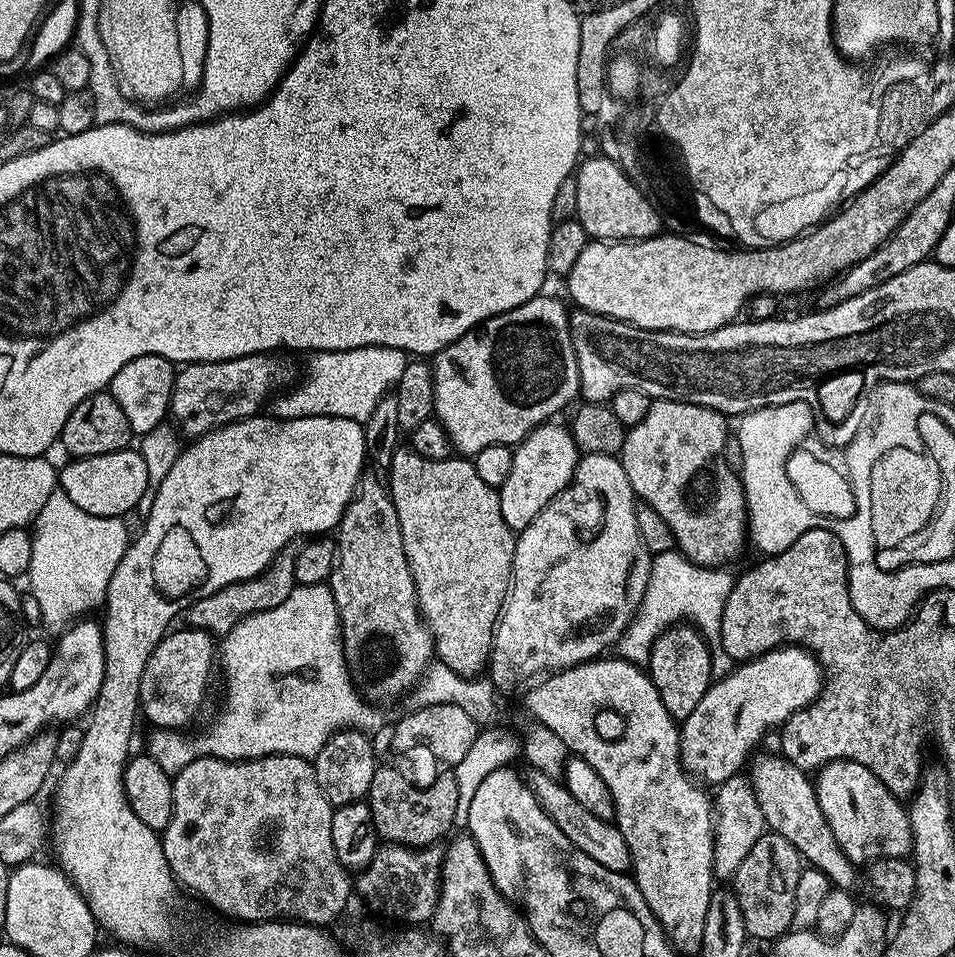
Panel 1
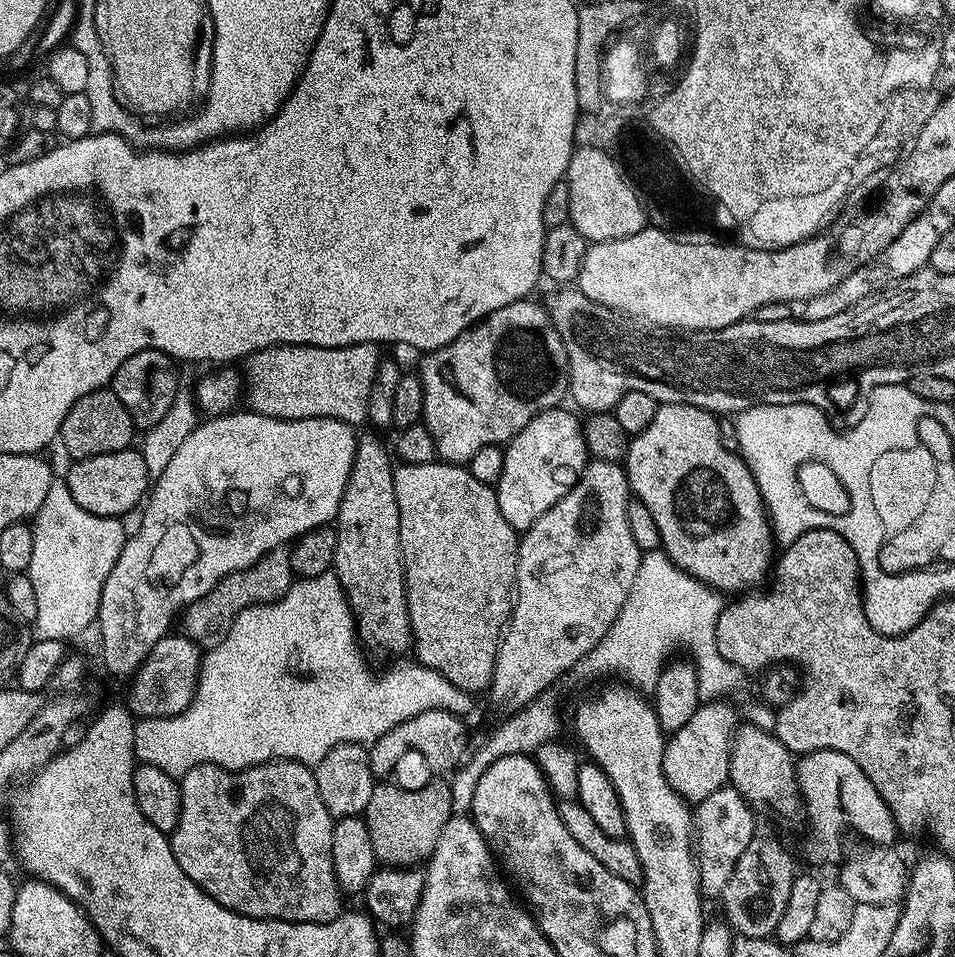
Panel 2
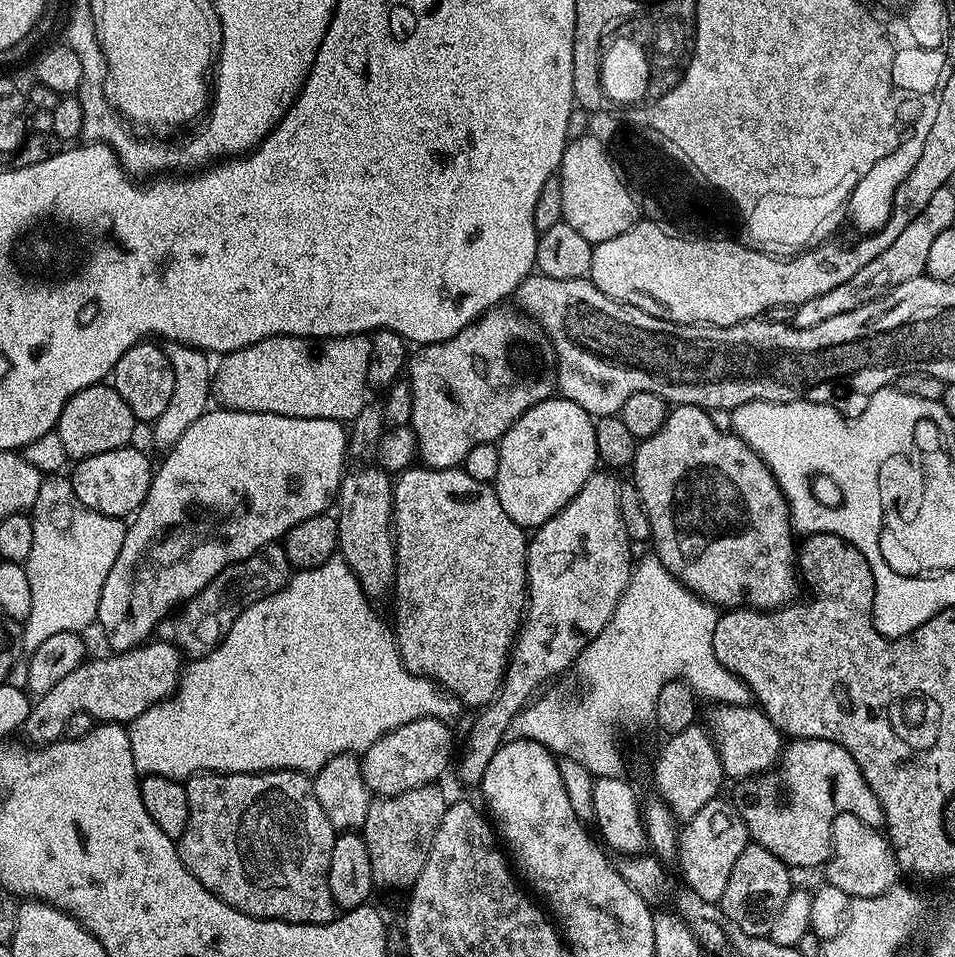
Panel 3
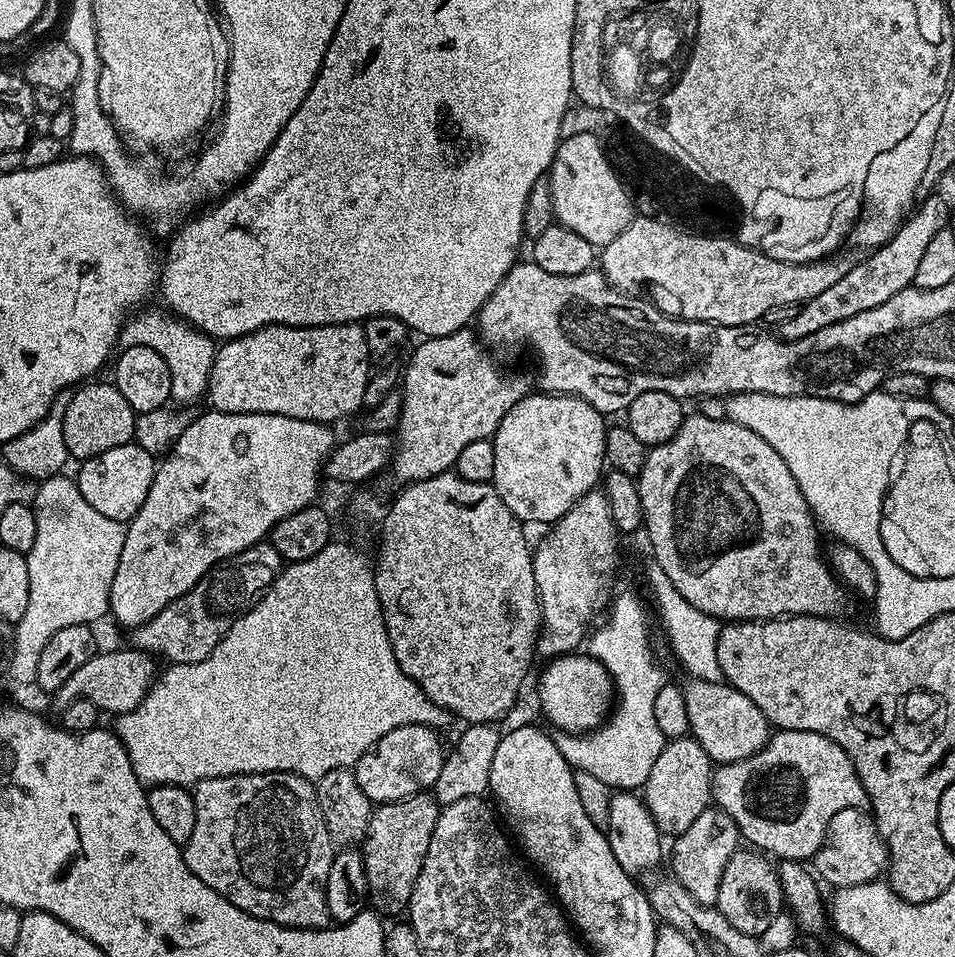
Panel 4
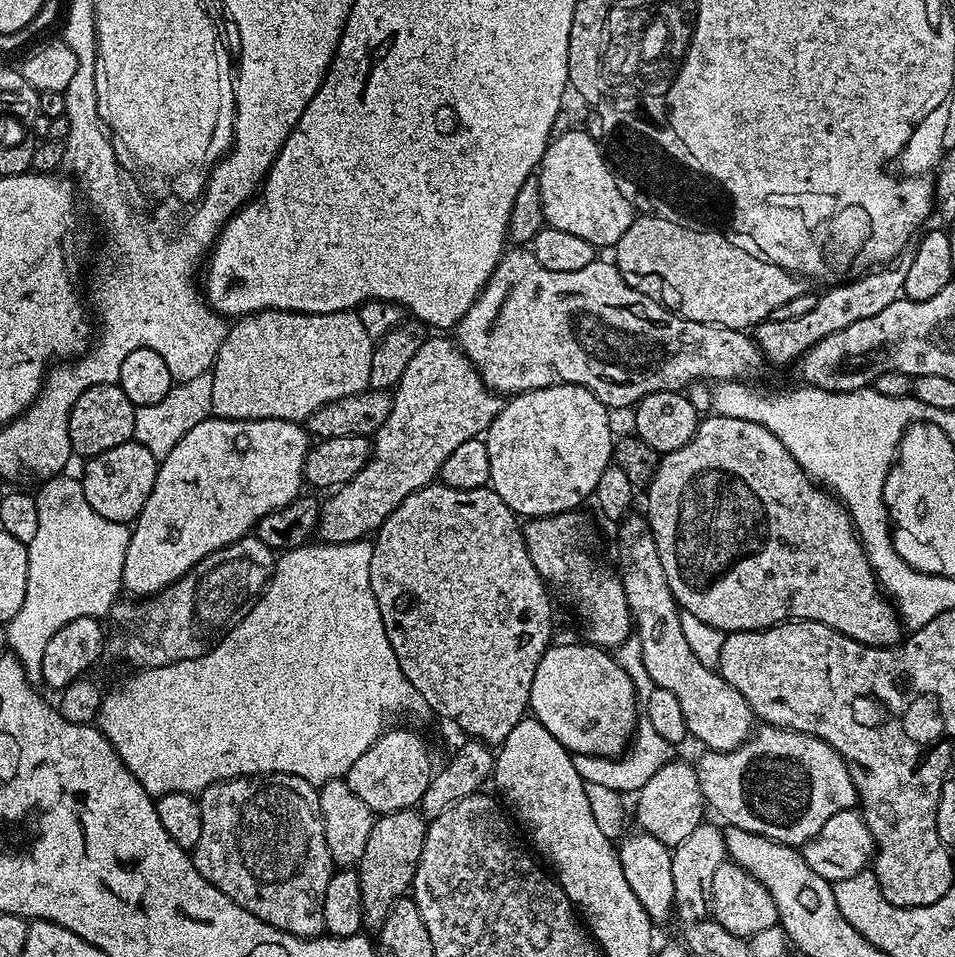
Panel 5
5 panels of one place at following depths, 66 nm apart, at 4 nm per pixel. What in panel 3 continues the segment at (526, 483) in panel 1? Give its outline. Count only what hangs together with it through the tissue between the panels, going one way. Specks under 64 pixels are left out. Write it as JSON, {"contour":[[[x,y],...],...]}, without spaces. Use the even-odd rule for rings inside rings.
{"contour":[[[563,398],[543,400],[526,414],[522,414],[506,430],[506,434],[498,441],[500,461],[494,487],[498,494],[498,502],[502,502],[502,510],[514,518],[518,527],[535,530],[545,524],[554,514],[558,514],[576,497],[578,490],[590,479],[598,468],[598,446],[596,445],[596,425],[582,406]]]}

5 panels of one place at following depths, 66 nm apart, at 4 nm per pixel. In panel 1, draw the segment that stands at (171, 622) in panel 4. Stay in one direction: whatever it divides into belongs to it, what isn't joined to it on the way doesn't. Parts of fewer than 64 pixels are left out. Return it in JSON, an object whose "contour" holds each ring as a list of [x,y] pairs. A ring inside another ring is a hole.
{"contour":[[[293,542],[284,547],[273,558],[270,566],[260,576],[255,576],[242,582],[234,582],[188,607],[186,613],[187,623],[193,628],[200,628],[214,638],[223,638],[242,618],[250,614],[258,614],[264,610],[274,610],[274,606],[282,606],[286,598],[290,598],[293,588],[297,587],[294,578],[294,562],[298,558],[300,544]]]}

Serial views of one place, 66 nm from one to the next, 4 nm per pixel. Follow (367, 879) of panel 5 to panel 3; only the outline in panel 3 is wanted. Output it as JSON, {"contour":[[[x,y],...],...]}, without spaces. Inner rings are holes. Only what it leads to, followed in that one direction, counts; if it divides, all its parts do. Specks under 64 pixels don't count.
{"contour":[[[435,783],[411,788],[397,796],[376,796],[370,810],[366,810],[366,822],[362,835],[366,850],[370,854],[372,883],[380,888],[411,889],[416,883],[426,858],[430,858],[430,846],[434,846],[434,834],[442,826],[449,801],[444,800],[444,792]]]}

